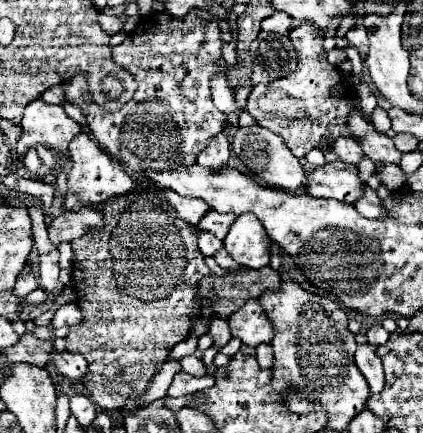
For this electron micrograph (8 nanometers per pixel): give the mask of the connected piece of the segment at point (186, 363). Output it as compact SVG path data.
M185 356L179 360L179 364L181 364L181 372L191 374L191 376L203 376L207 370L197 356Z

